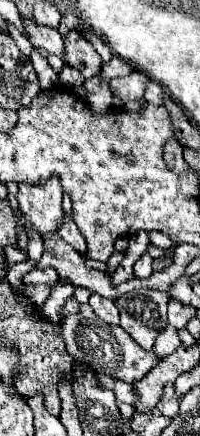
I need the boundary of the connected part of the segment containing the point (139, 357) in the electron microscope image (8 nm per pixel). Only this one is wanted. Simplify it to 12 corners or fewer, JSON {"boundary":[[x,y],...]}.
{"boundary":[[89,305],[61,323],[73,361],[125,383],[159,361]]}

